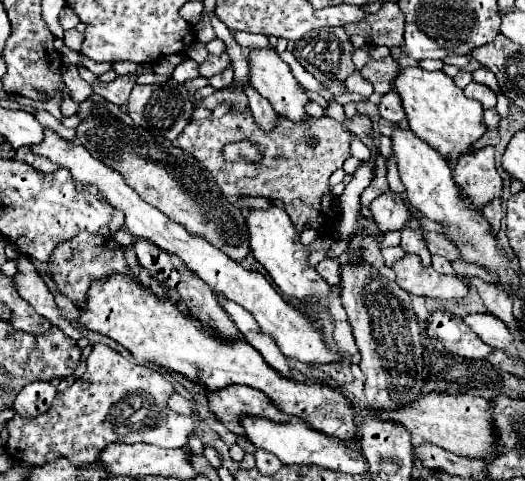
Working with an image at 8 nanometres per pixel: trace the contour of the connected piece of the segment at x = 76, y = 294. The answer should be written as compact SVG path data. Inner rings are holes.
M82 232L75 239L67 239L67 241L59 243L55 247L55 251L53 251L51 259L49 259L47 273L53 277L53 281L57 283L59 291L67 299L71 299L73 303L81 305L85 301L85 295L87 295L87 289L89 289L91 281L95 281L99 277L107 277L113 271L117 271L117 273L125 273L127 271L124 252L125 248L111 236L103 237Z

